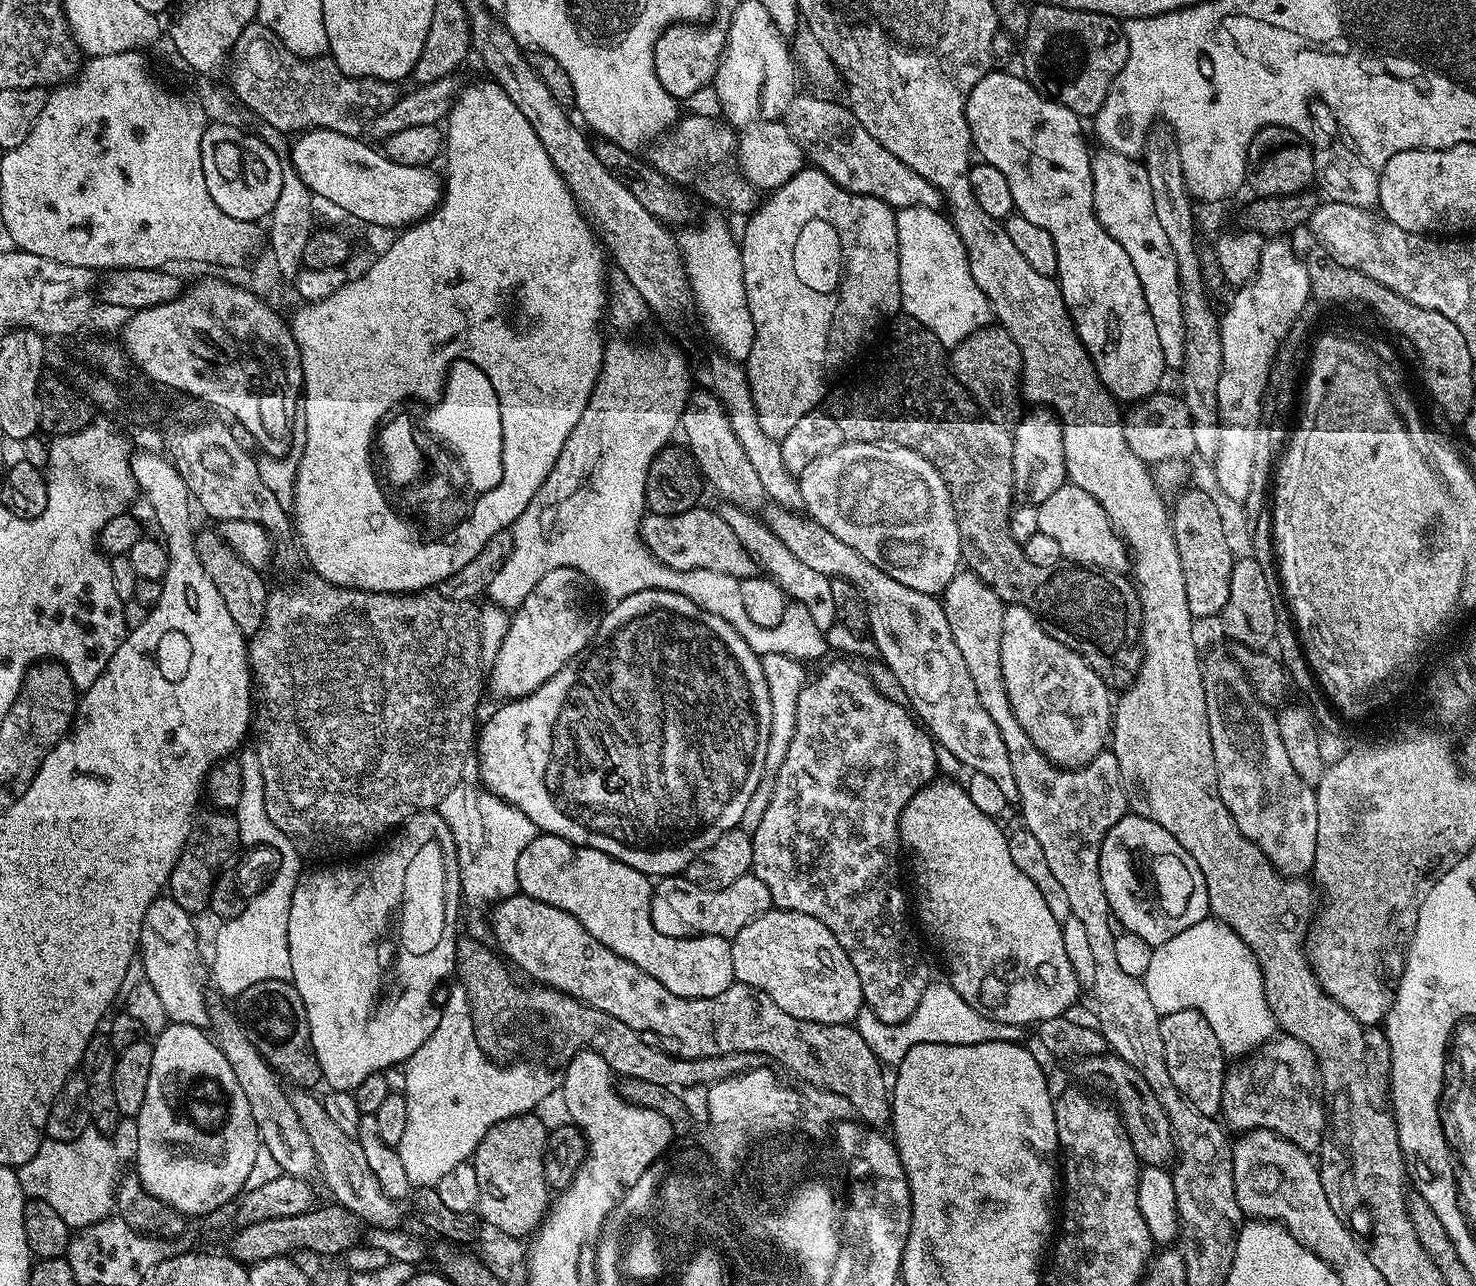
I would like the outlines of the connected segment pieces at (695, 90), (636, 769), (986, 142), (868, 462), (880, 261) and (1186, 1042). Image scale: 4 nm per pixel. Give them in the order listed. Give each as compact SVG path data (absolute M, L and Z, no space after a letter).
M696 22L674 24L662 33L654 46L654 74L658 74L658 82L666 86L668 95L677 102L698 95L707 84L709 87L716 79L722 55L722 36L712 28L700 27L704 26Z
M642 590L638 594L630 594L626 598L615 601L611 606L613 608L601 620L598 620L598 627L595 629L591 644L581 650L570 662L566 662L566 666L562 666L562 670L558 670L558 674L554 674L554 678L542 682L542 686L538 686L538 690L528 691L526 695L520 696L516 700L501 703L499 705L501 708L485 724L483 721L478 732L478 739L474 744L475 755L480 755L478 780L488 791L493 792L498 798L502 798L505 804L512 804L515 808L520 808L522 814L526 814L530 818L530 822L534 822L534 826L541 833L568 840L577 848L602 850L602 854L610 854L618 862L626 862L626 866L638 870L643 876L649 878L678 876L687 873L690 862L694 862L694 858L698 858L698 854L702 854L702 850L714 846L714 842L718 842L718 838L722 838L722 834L726 834L726 830L737 827L743 821L746 806L750 806L758 786L766 778L764 767L766 766L766 750L770 746L770 728L772 726L770 686L766 686L766 674L762 670L760 657L754 654L754 650L750 650L750 646L746 646L746 638L742 638L742 634L738 634L738 630L734 630L734 626L730 626L730 622L726 622L726 618L718 618L718 614L710 614L706 610L702 610L694 602L690 602L690 598L682 598L682 594L674 594L666 590Z
M993 70L980 79L974 90L970 90L966 122L970 126L972 147L979 159L996 167L1010 185L1018 215L1034 222L1034 226L1042 226L1042 230L1046 230L1046 234L1054 240L1054 251L1058 254L1058 270L1054 279L1060 286L1076 337L1082 342L1098 378L1104 383L1104 391L1117 402L1139 402L1153 396L1163 385L1160 383L1166 373L1162 342L1158 342L1158 330L1154 330L1154 318L1150 318L1150 306L1146 306L1146 294L1142 294L1138 271L1134 270L1134 264L1122 246L1103 229L1095 216L1091 174L1093 153L1084 141L1081 117L1039 92L1023 75L1011 76L1008 70Z
M846 442L838 446L838 450L814 458L806 470L799 472L798 479L803 511L826 526L834 538L842 538L846 546L854 546L866 562L890 574L894 582L902 582L902 586L910 586L910 590L940 594L961 571L960 535L948 483L922 454L909 448Z
M806 166L790 182L786 182L780 188L773 188L768 196L759 201L755 212L747 217L748 225L744 228L744 237L739 237L740 257L742 258L742 274L746 282L746 302L750 306L750 314L754 318L754 344L750 346L750 352L746 361L748 373L748 385L750 394L754 398L754 410L758 414L758 423L762 430L772 440L783 440L786 434L802 418L802 414L810 414L817 411L825 403L826 387L824 379L831 372L836 372L856 351L860 343L875 330L883 316L892 318L901 311L899 266L898 266L898 226L896 225L897 209L890 207L878 198L851 193L836 184L824 172L815 166Z
M1174 1010L1174 1014L1166 1014L1160 1018L1160 1029L1162 1054L1166 1054L1166 1070L1170 1070L1170 1079L1174 1086L1178 1086L1178 1094L1182 1094L1182 1098L1186 1098L1186 1102L1190 1102L1190 1106L1194 1106L1198 1114L1219 1117L1226 1075L1226 1057L1214 1030L1210 1030L1210 1022L1206 1022L1206 1018L1198 1014L1198 1010Z

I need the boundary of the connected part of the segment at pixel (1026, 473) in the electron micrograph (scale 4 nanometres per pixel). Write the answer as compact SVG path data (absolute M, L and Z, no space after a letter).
M1036 406L1028 411L1015 421L1011 429L1012 490L1017 501L1025 505L1040 505L1068 479L1062 446L1064 426L1060 423L1060 417L1047 407Z

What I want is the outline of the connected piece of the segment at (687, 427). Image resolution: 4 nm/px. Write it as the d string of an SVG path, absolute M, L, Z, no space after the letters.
M703 390L693 391L680 415L680 428L682 436L684 432L683 443L696 459L700 475L711 491L713 488L722 499L729 500L729 505L743 510L765 507L762 482L758 482L758 474L750 466L750 458L746 458L746 450L742 450L742 442L738 442L738 434L734 434L734 426L730 426L730 418L717 396Z

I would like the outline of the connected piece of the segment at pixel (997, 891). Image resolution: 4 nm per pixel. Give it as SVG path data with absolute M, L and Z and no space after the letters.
M937 778L931 784L926 784L917 790L914 798L910 798L910 802L900 815L900 842L907 851L908 848L912 851L912 860L916 863L914 904L915 907L916 904L920 907L921 922L932 931L933 938L940 943L940 948L944 951L944 960L948 963L947 983L951 984L954 990L958 990L958 994L962 994L962 998L966 998L966 1002L970 1002L970 1006L978 1010L978 1014L986 1014L986 1018L999 1024L1039 1026L1046 1018L1058 1018L1071 1013L1072 1003L1082 995L1082 989L1074 974L1074 966L1070 966L1070 958L1066 958L1066 946L1062 942L1061 921L1056 920L1054 914L1050 914L1042 894L1038 891L1038 886L1034 886L1034 882L1030 882L1030 878L1026 878L1026 874L1022 874L1022 870L1014 866L1014 858L1010 858L1010 846L1005 829L1000 829L993 817L982 814L982 810L978 810L978 806L970 802L970 794L963 783L952 778L947 779Z

